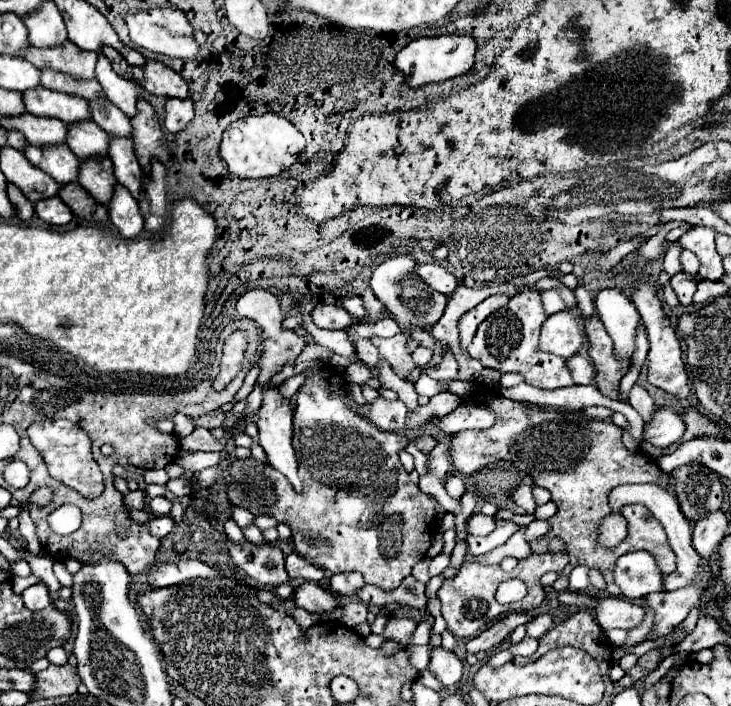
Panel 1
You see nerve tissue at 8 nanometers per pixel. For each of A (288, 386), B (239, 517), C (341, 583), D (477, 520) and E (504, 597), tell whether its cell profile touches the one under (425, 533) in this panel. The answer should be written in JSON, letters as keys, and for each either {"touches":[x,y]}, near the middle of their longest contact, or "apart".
{"A":{"touches":[299,386]},"B":{"touches":[244,508]},"C":{"touches":[348,572]},"D":"apart","E":"apart"}

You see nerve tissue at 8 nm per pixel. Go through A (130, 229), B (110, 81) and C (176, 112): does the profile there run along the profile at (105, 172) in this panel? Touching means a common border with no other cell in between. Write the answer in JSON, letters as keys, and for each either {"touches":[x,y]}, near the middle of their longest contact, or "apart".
{"A":{"touches":[112,195]},"B":"apart","C":"apart"}

